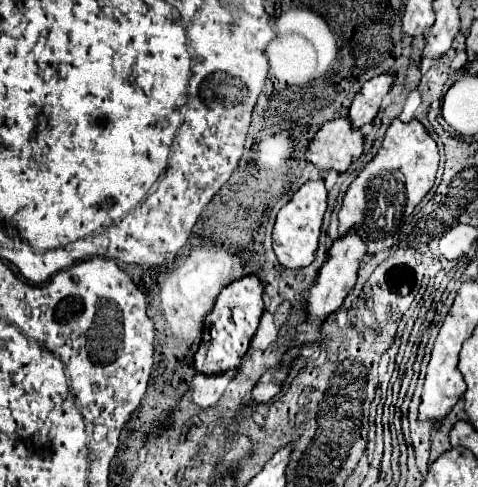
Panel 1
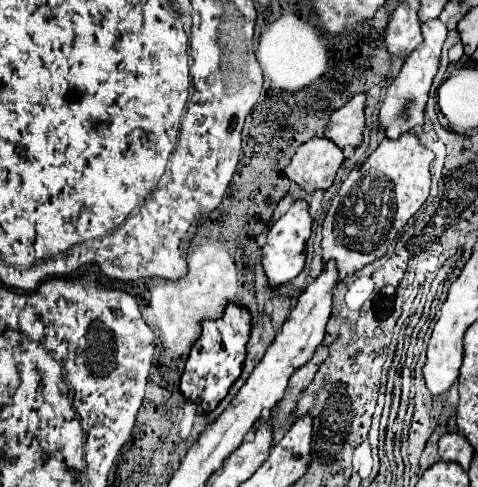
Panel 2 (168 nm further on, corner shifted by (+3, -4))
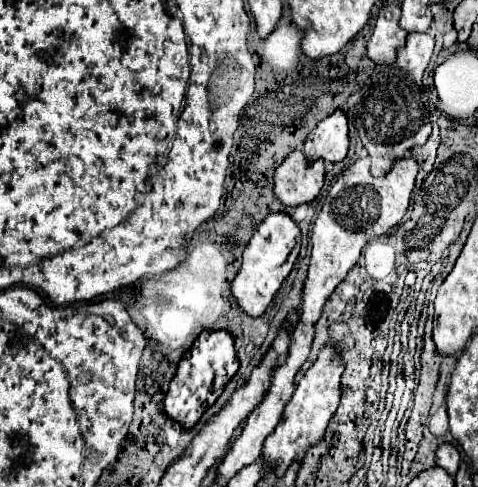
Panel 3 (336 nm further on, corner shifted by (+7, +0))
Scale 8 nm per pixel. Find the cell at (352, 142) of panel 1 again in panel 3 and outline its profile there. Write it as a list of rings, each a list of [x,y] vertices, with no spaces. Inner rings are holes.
[[[301,149],[289,153],[275,171],[275,197],[285,205],[311,203],[325,179],[325,161],[309,161]]]

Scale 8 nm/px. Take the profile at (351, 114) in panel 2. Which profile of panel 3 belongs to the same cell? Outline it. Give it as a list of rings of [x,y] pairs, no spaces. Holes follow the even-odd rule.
[[[337,109],[333,115],[319,121],[317,127],[309,133],[303,147],[307,159],[315,161],[323,157],[325,161],[331,163],[345,159],[347,149],[349,149],[349,127],[347,113],[343,109]]]

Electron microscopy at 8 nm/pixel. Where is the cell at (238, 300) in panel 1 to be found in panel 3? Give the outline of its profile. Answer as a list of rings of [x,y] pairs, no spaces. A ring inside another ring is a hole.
[[[221,329],[221,331],[203,331],[195,343],[191,345],[191,349],[183,355],[183,359],[179,361],[177,373],[169,385],[169,391],[165,395],[165,413],[179,421],[183,427],[193,427],[203,411],[207,407],[211,407],[217,397],[223,393],[225,385],[229,383],[229,379],[237,373],[239,369],[239,359],[235,353],[235,337],[233,333]]]

